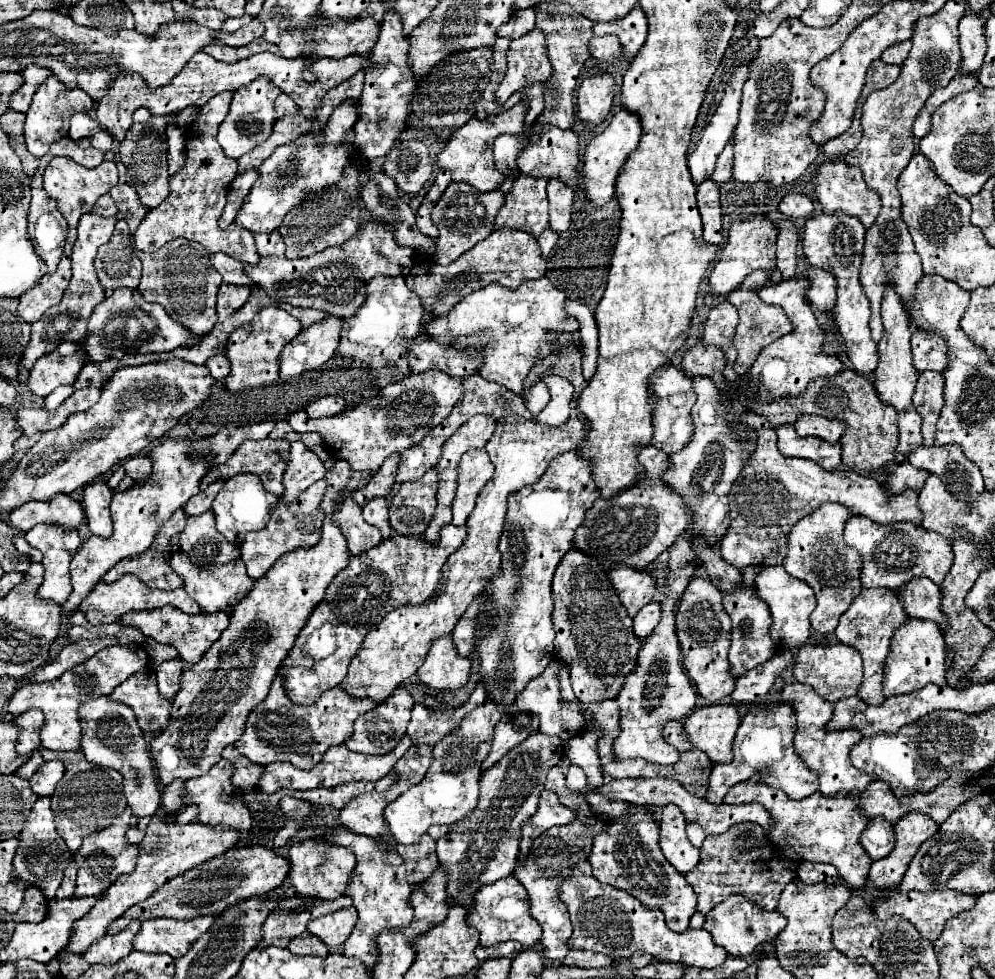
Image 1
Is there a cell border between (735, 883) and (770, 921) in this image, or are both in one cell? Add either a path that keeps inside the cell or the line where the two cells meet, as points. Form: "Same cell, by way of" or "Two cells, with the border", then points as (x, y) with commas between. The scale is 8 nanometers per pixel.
Two cells, with the border (718, 905), (718, 903), (725, 901), (726, 897), (738, 894), (759, 905), (762, 909), (767, 909), (768, 911), (777, 910)

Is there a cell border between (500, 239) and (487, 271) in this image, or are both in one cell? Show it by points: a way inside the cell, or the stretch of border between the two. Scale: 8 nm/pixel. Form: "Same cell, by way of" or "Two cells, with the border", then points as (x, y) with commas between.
Same cell, by way of (491, 255)

